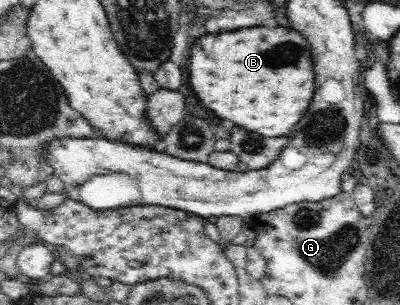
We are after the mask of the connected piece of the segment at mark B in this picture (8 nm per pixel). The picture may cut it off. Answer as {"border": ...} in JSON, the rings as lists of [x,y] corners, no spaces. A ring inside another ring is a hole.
{"border":[[[274,24],[270,26],[276,28],[250,26],[242,30],[238,28],[234,32],[206,34],[202,38],[196,38],[190,48],[188,72],[192,90],[218,118],[232,120],[238,128],[258,132],[262,136],[284,136],[292,126],[296,126],[296,122],[310,106],[310,96],[314,94],[314,76],[310,76],[310,60],[306,60],[306,40],[302,40],[304,37],[292,28]]]}

